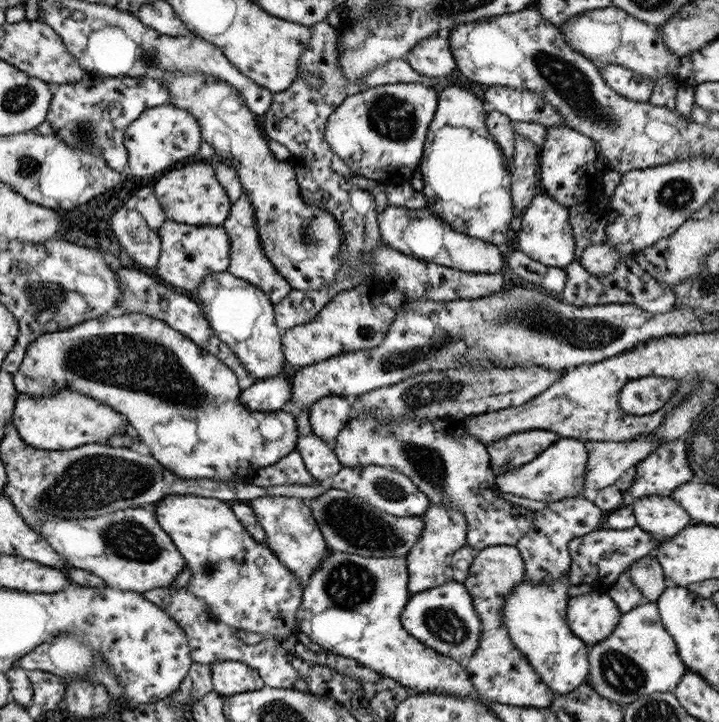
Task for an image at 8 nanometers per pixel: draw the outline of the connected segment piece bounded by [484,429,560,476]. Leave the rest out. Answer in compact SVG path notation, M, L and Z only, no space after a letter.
M526 430L515 432L487 443L487 454L490 468L494 474L503 474L507 470L515 470L529 460L537 458L547 446L553 444L559 435L548 430Z

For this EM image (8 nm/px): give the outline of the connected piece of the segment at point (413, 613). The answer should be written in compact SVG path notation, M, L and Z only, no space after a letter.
M453 579L439 586L413 593L403 607L402 614L399 614L399 621L402 621L407 634L419 640L427 648L460 664L471 658L471 654L479 646L481 619L475 613L471 595L463 587L463 583Z

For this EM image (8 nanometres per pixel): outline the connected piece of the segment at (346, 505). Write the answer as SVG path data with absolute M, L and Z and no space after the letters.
M331 487L306 502L316 527L331 551L375 558L405 557L425 525L420 517L391 516L349 492Z

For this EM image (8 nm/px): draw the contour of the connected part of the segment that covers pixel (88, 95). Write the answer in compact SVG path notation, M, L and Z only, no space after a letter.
M83 75L71 84L50 84L51 100L45 120L35 128L41 135L55 135L69 145L89 149L105 159L105 165L113 171L126 171L127 150L123 144L125 127L131 124L143 110L169 105L167 87L153 78L117 78Z

